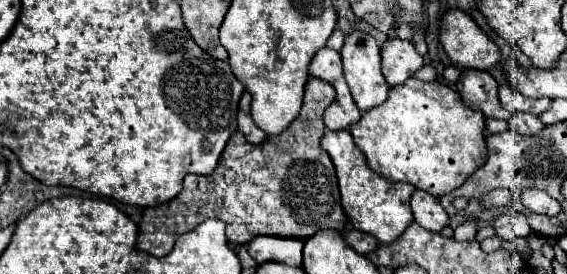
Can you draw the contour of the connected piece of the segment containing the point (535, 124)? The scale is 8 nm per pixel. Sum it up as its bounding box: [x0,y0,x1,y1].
[509,112,543,136]

